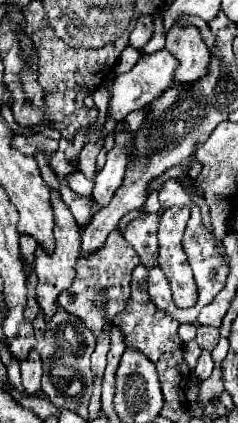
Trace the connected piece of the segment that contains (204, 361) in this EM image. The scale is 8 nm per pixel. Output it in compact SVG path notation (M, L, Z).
M203 351L201 357L199 357L199 361L197 361L197 365L195 365L195 375L197 375L199 381L205 381L205 379L209 379L211 371L213 371L211 353L209 351Z

